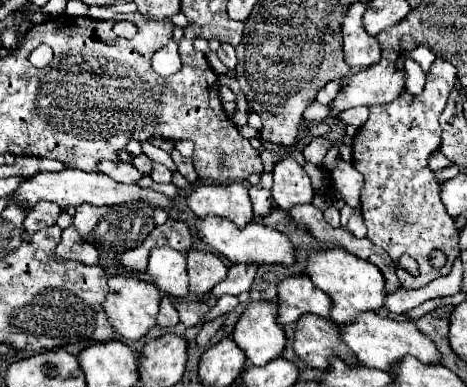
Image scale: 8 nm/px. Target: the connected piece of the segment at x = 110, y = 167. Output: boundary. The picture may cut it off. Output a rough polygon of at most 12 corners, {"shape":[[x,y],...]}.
{"shape":[[104,160],[98,172],[122,184],[136,184],[146,174],[132,162]]}

